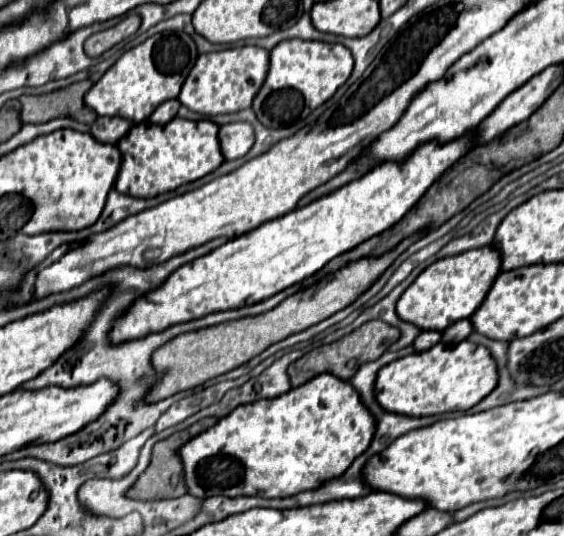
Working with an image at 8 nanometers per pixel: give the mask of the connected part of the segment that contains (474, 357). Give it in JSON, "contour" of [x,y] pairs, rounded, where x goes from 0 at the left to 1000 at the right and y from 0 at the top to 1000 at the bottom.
{"contour":[[[835,636],[810,644],[775,640],[757,655],[711,666],[672,688],[665,707],[665,744],[693,771],[722,778],[828,767],[867,737],[881,718],[881,681],[860,647]]]}

